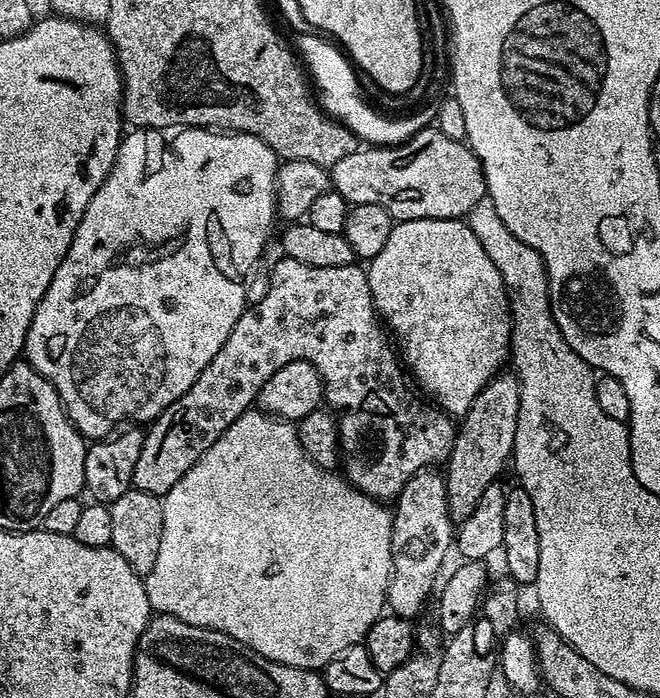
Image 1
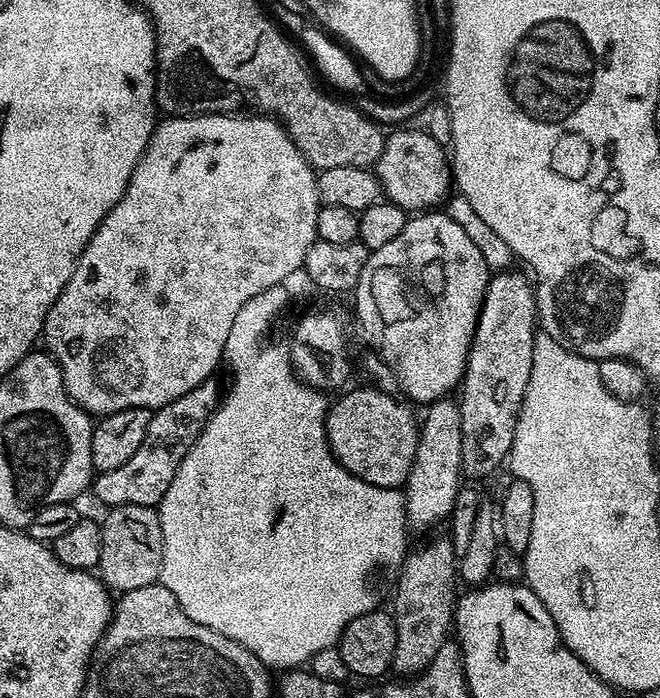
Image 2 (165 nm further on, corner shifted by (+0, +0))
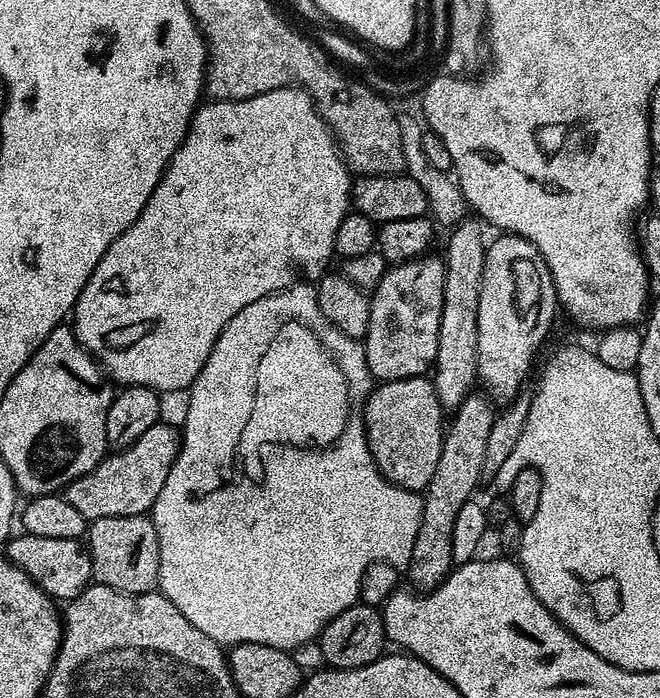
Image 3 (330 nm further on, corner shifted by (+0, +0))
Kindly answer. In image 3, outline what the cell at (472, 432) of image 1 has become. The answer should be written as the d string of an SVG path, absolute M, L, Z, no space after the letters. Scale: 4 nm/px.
M511 234L497 235L497 240L487 245L484 254L484 273L482 274L482 290L478 298L478 380L482 385L484 383L483 391L487 393L493 401L507 402L513 400L516 396L521 395L524 384L524 379L528 376L528 371L532 368L532 359L536 356L536 351L544 344L544 339L548 336L548 331L552 328L552 319L558 313L558 301L556 299L556 284L552 281L550 270L546 266L546 262L542 258L542 254L537 248L532 245L526 238L521 236L514 236Z

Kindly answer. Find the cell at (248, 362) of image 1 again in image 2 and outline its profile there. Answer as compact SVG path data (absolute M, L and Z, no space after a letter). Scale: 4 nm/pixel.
M215 379L203 380L190 394L182 394L182 398L174 398L174 402L152 412L146 438L142 446L138 446L134 458L130 458L126 466L118 466L118 470L102 472L95 477L96 496L104 506L117 508L137 504L150 508L159 505L166 490L170 490L170 482L174 482L174 474L178 474L178 466L182 466L182 458L186 458L221 402L222 388L216 383Z

